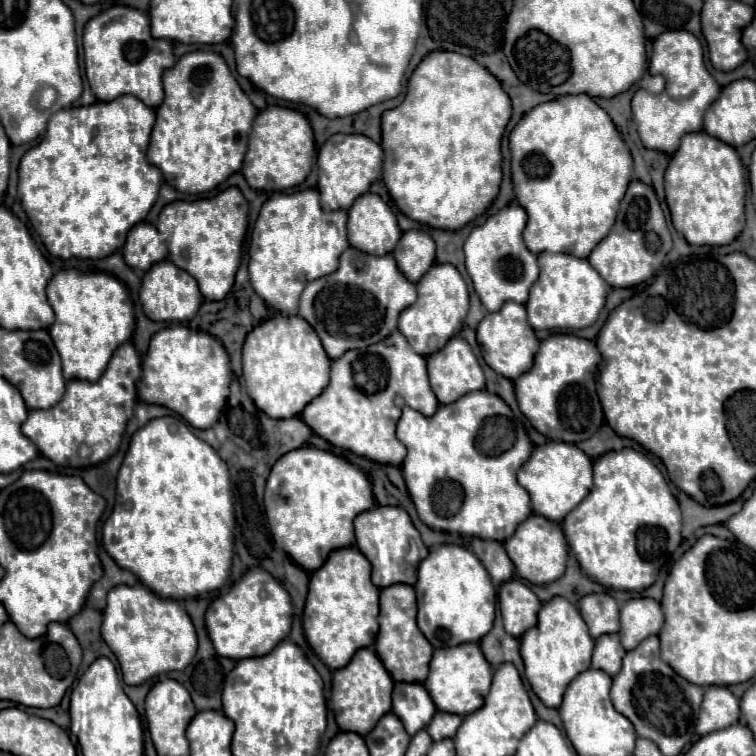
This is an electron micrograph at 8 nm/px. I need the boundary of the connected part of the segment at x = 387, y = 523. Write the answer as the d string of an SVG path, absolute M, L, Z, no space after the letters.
M377 505L369 511L359 513L355 517L355 539L357 539L359 551L363 551L363 555L367 555L367 559L373 565L373 583L381 589L389 587L391 583L407 583L407 585L415 583L415 579L407 579L407 575L405 575L405 571L409 567L405 561L405 555L413 543L419 547L421 557L427 557L427 553L429 553L429 549L421 541L419 531L413 525L409 513L401 507Z

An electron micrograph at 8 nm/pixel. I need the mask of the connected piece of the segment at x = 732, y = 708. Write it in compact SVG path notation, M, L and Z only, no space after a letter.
M707 687L695 731L707 735L725 729L739 719L739 699L727 687Z

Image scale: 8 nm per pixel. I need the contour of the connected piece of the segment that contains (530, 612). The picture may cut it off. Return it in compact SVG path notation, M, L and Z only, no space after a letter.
M517 579L505 581L499 587L499 609L505 631L513 637L521 637L527 627L535 625L535 615L541 607L537 595Z

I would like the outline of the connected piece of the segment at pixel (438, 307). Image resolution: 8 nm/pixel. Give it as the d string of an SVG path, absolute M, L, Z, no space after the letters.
M435 263L431 271L427 271L427 275L423 275L423 279L417 283L417 293L417 301L399 315L399 331L405 335L415 353L427 357L439 351L439 347L443 347L451 335L459 333L469 309L469 293L463 277L449 263Z

